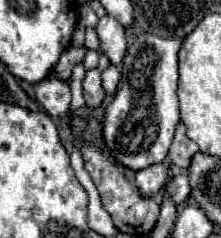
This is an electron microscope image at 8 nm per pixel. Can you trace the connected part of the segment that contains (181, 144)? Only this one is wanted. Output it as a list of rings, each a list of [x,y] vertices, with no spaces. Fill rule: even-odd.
[[[178,123],[176,127],[176,137],[172,141],[172,147],[170,147],[170,161],[178,167],[190,167],[190,161],[192,161],[192,155],[196,155],[200,149],[196,147],[196,143],[192,143],[188,137],[186,137],[186,127],[182,123]]]

